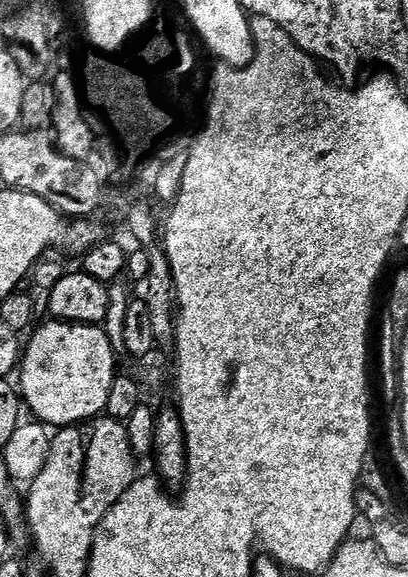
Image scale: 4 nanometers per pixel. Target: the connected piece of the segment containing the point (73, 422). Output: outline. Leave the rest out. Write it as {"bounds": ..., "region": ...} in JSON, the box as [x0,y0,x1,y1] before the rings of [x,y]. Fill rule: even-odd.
{"bounds":[18,319,118,427],"region":[[[55,319],[44,322],[46,323],[40,330],[37,328],[27,338],[18,366],[18,392],[27,412],[29,409],[37,422],[48,427],[75,427],[101,416],[106,407],[106,399],[110,395],[110,383],[118,376],[118,357],[112,352],[110,339],[99,325],[72,325],[68,321]]]}

